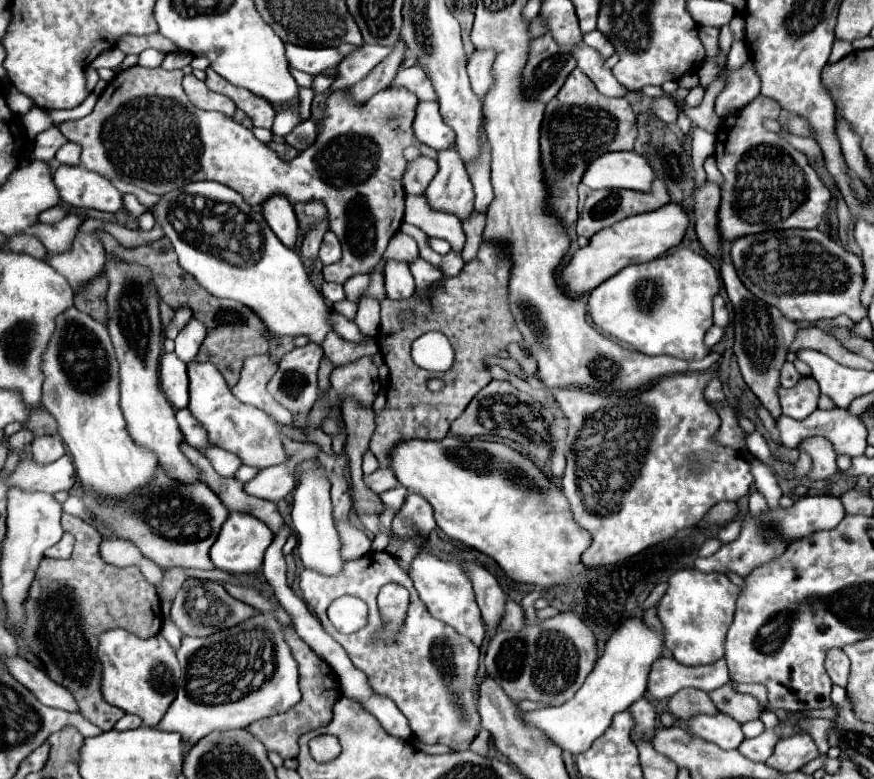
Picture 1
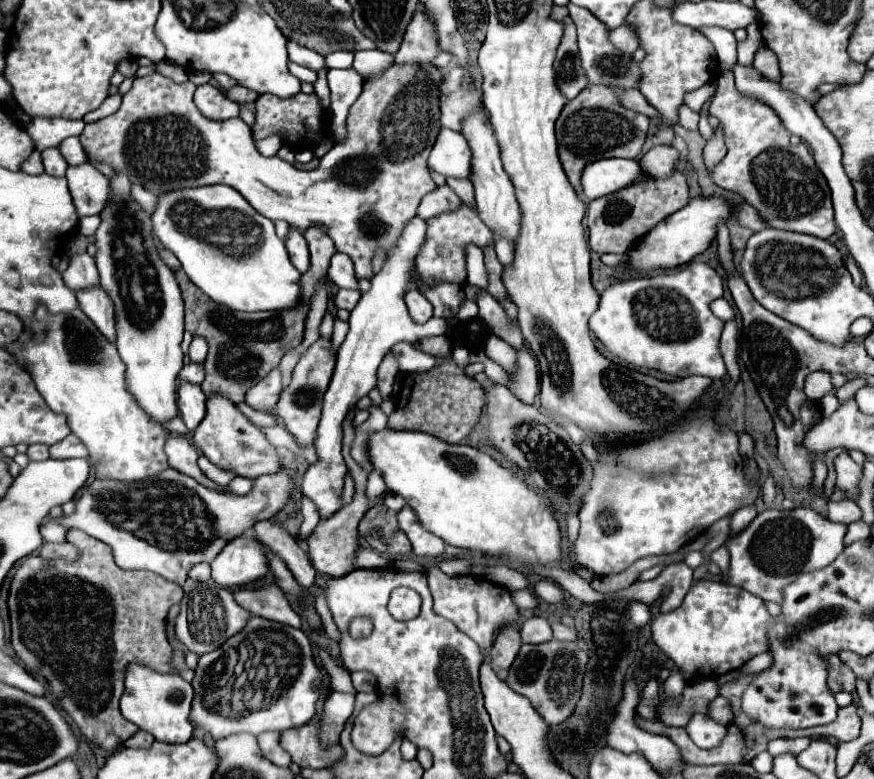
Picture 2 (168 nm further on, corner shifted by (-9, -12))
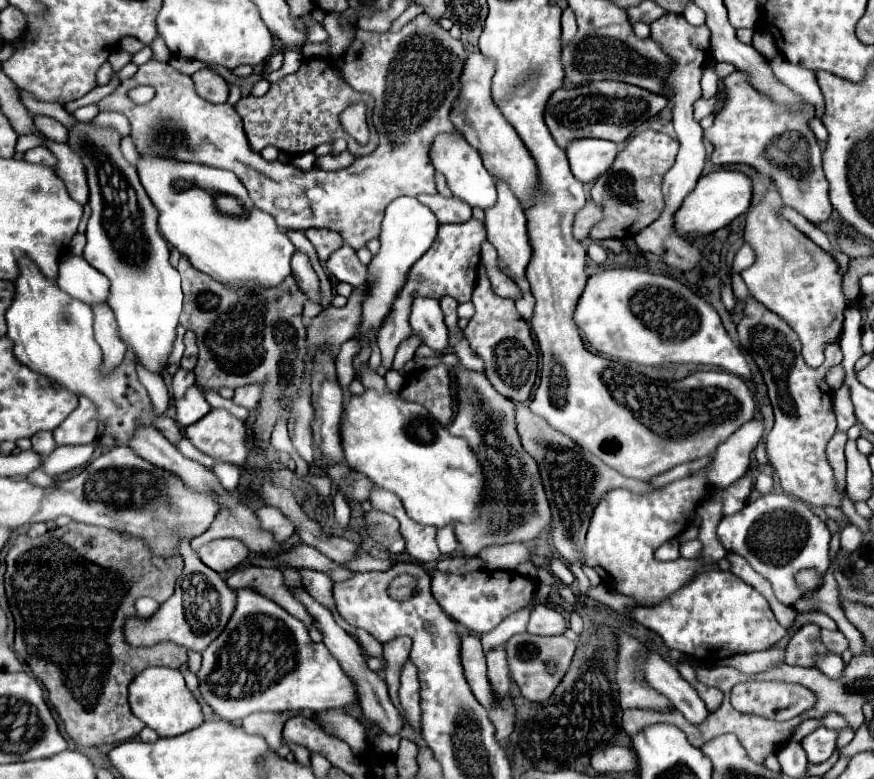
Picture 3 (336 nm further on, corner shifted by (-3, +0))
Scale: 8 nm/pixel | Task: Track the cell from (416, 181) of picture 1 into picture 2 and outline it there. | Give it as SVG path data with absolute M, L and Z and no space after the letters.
M445 185L445 187L437 187L433 193L425 195L421 199L421 205L417 209L417 217L421 219L431 219L435 215L441 215L441 213L449 213L449 211L455 211L459 209L463 203L461 199Z

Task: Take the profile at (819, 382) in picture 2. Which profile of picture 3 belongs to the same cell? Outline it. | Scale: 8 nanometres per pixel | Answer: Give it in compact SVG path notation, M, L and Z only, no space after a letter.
M837 365L837 367L833 367L825 373L825 383L831 389L839 389L841 387L841 377L843 377L843 369L841 369L841 365Z

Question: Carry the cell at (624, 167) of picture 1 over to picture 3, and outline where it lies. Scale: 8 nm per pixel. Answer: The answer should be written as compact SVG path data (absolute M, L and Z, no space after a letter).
M581 139L573 141L567 149L573 175L581 183L593 183L613 165L619 155L619 145L603 139Z

